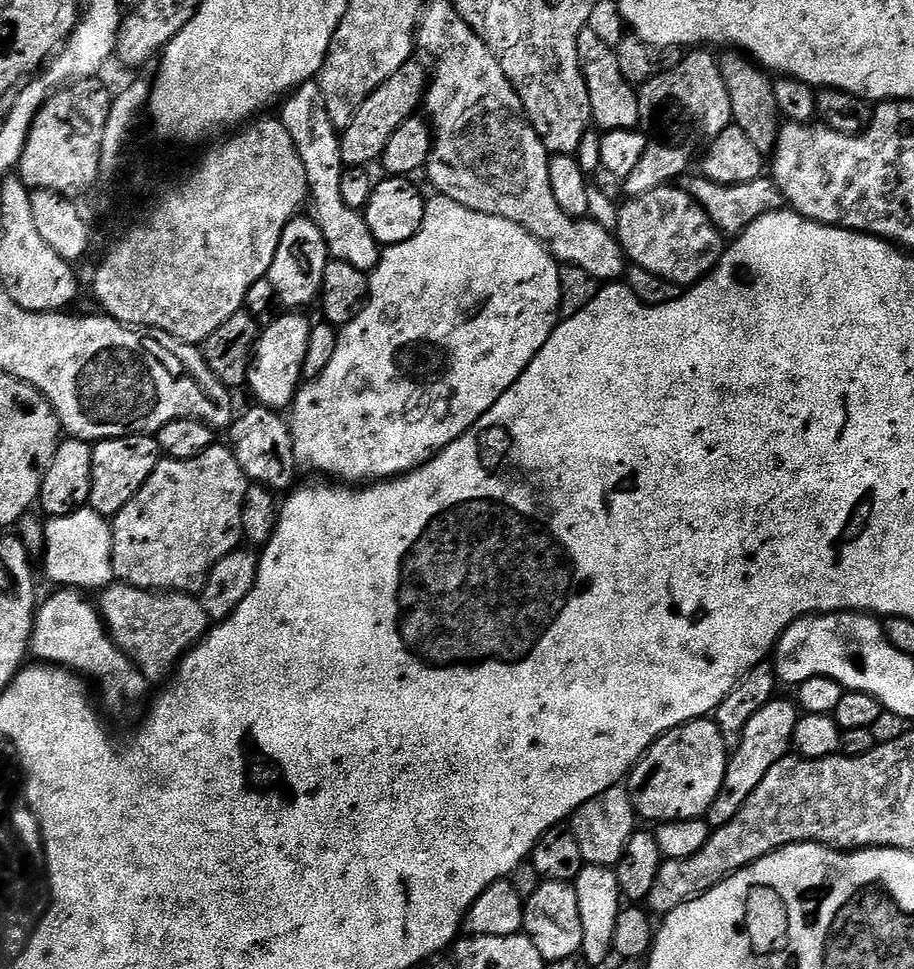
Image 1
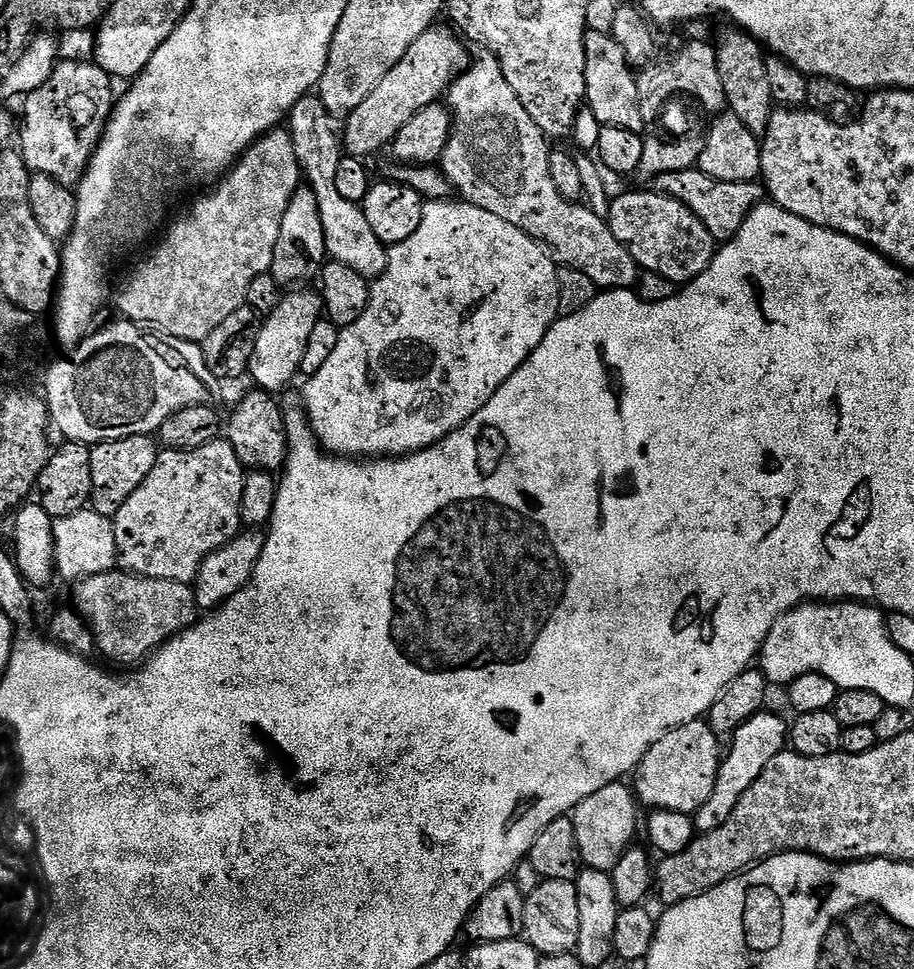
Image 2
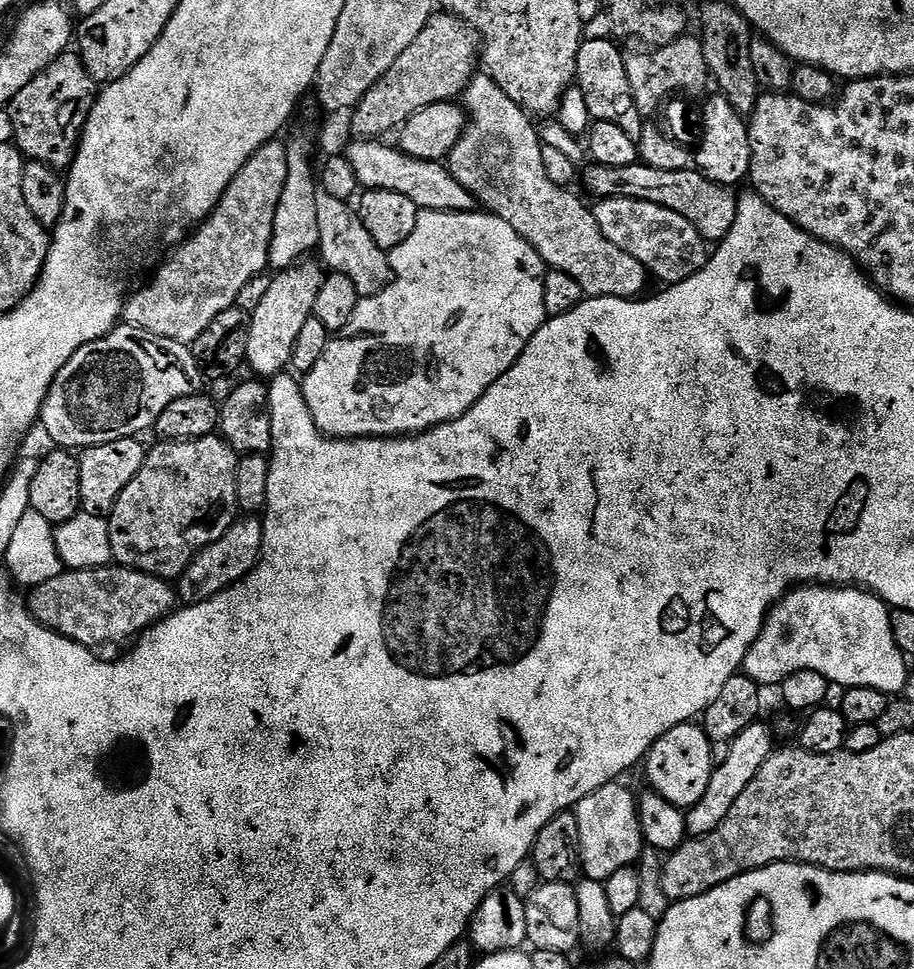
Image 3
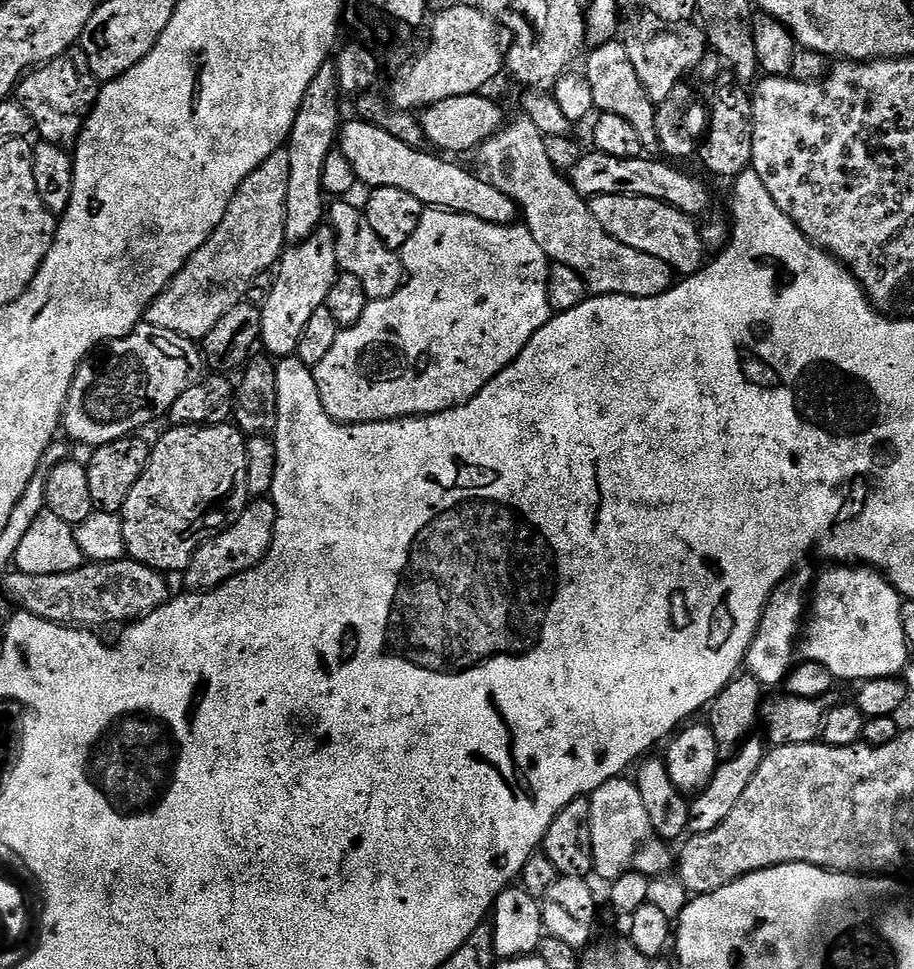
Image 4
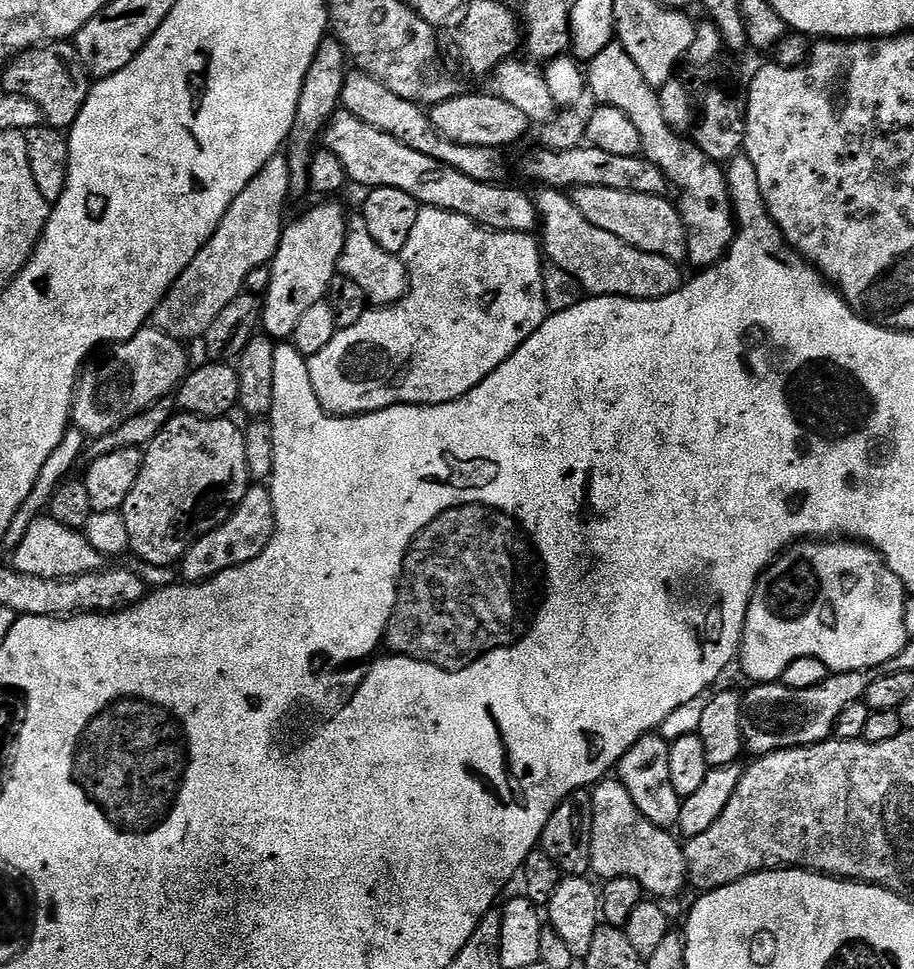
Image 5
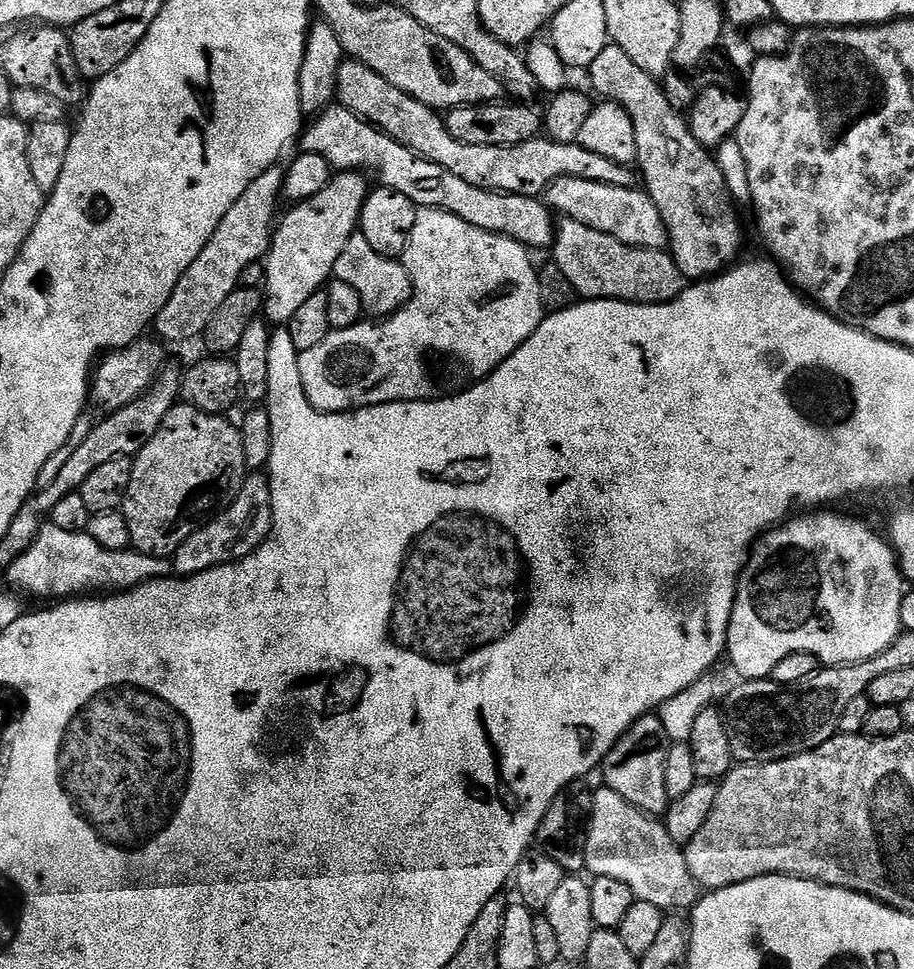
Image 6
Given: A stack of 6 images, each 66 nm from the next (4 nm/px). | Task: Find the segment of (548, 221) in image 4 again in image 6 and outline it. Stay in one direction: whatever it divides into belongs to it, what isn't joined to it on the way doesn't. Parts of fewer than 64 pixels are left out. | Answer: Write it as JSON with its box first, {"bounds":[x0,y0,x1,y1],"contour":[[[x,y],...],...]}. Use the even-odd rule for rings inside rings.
{"bounds":[554,218,686,304],"contour":[[[564,218],[559,221],[554,241],[555,252],[554,263],[562,270],[562,274],[566,274],[566,278],[570,278],[577,297],[584,300],[624,300],[628,304],[665,304],[678,298],[686,287],[686,277],[676,265],[676,259],[672,257],[671,251],[659,248],[635,248],[577,220]]]}

